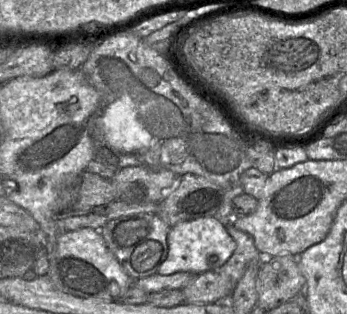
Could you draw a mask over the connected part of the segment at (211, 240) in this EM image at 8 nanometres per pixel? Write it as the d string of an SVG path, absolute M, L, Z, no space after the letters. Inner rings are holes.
M215 216L178 222L170 228L167 244L167 257L157 272L160 275L172 275L177 272L199 275L219 270L236 249L236 243L227 232L225 225Z

